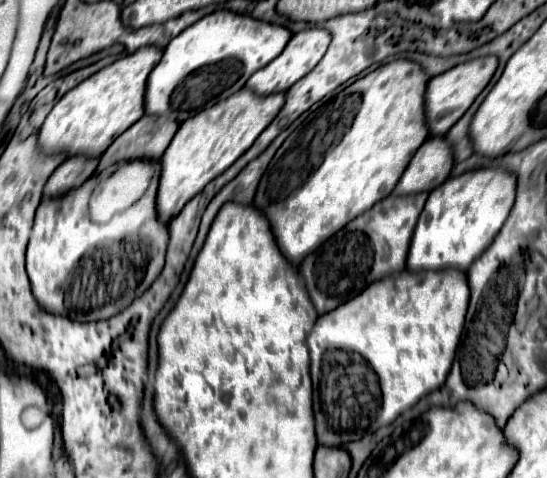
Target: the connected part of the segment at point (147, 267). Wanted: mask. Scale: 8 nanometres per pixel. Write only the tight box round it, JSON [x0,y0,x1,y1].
[26,168,168,322]

